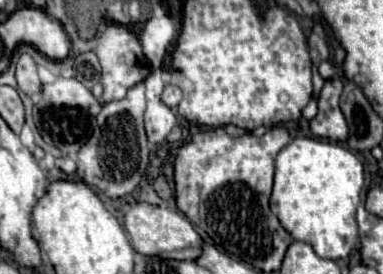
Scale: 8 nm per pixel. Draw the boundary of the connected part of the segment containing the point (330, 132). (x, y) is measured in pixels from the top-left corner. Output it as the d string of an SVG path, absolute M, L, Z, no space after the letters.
M339 77L327 79L321 95L317 115L309 121L309 129L313 135L329 139L329 141L347 141L347 123L339 109L339 95L343 91L343 83Z

